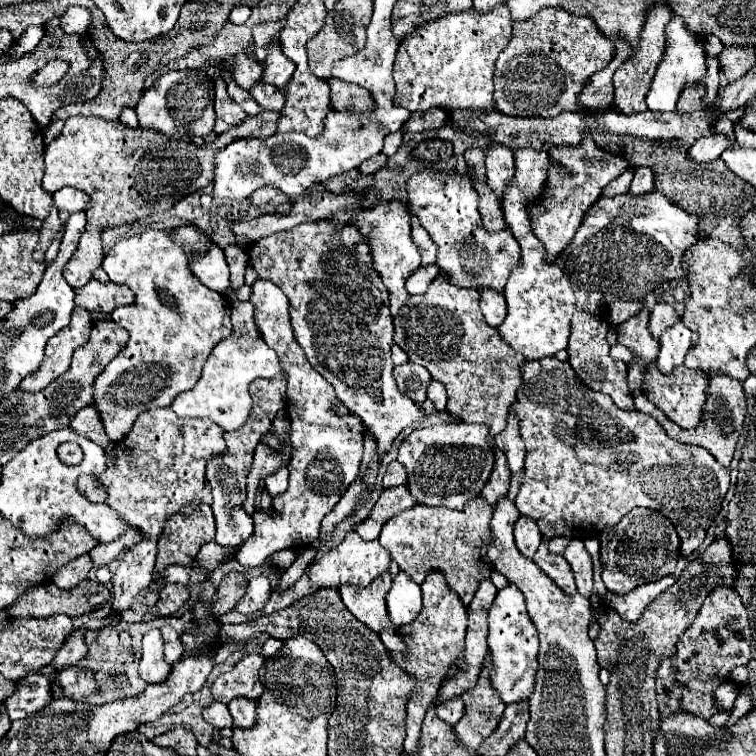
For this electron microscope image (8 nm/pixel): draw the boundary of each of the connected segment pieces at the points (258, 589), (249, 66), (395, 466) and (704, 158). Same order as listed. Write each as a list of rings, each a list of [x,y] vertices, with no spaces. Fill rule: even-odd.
[[[264,576],[252,578],[248,584],[248,592],[236,604],[236,610],[240,614],[254,614],[264,608],[264,604],[268,602],[268,596],[270,596],[270,580]]]
[[[244,50],[234,58],[234,80],[236,80],[236,84],[240,86],[240,88],[244,88],[244,90],[248,90],[250,92],[250,88],[254,86],[254,84],[258,84],[258,82],[262,82],[262,66],[256,62],[256,60],[252,60]]]
[[[398,460],[390,462],[382,482],[384,482],[384,486],[386,486],[386,488],[392,488],[392,486],[400,486],[400,484],[406,484],[406,470],[404,470],[404,466],[402,466]]]
[[[704,136],[698,138],[698,142],[694,142],[688,148],[688,156],[694,162],[712,162],[716,158],[720,158],[720,154],[728,148],[728,140],[724,136]]]

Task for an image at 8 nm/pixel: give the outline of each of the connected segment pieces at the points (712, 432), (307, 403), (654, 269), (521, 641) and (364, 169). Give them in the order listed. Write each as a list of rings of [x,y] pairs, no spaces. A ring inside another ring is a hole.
[[[714,372],[708,376],[708,392],[706,392],[706,402],[704,402],[704,412],[700,418],[700,424],[694,429],[682,429],[674,424],[666,415],[654,404],[652,404],[644,394],[634,397],[634,404],[638,411],[650,414],[664,428],[666,434],[672,440],[684,442],[684,444],[696,444],[696,446],[704,446],[720,464],[730,466],[732,458],[734,458],[734,450],[736,450],[736,442],[742,434],[742,424],[744,424],[744,414],[746,414],[746,396],[742,390],[742,382],[722,374],[722,372]]]
[[[256,280],[252,286],[252,296],[250,302],[256,308],[256,322],[258,322],[258,330],[264,338],[264,342],[278,354],[280,358],[280,368],[282,374],[287,380],[287,401],[286,413],[290,422],[292,422],[292,430],[290,430],[290,438],[292,438],[292,460],[290,460],[290,484],[287,490],[272,498],[272,508],[274,515],[271,517],[265,512],[256,511],[252,514],[254,522],[254,534],[242,544],[236,560],[244,566],[260,566],[270,554],[284,550],[284,548],[298,548],[298,546],[310,546],[312,540],[318,536],[320,530],[320,522],[322,518],[336,506],[336,502],[342,498],[342,494],[348,490],[348,486],[358,478],[360,474],[360,464],[362,464],[362,454],[364,454],[364,428],[362,428],[362,418],[354,416],[354,414],[346,414],[346,416],[336,416],[334,408],[336,404],[340,404],[334,386],[324,380],[308,362],[304,350],[298,346],[296,338],[294,338],[294,330],[290,324],[290,302],[288,296],[274,284],[268,280]]]
[[[530,148],[516,150],[514,158],[516,158],[516,176],[514,182],[506,188],[502,210],[508,228],[522,246],[522,254],[520,254],[520,262],[512,268],[510,278],[504,286],[508,314],[506,320],[498,326],[498,332],[500,338],[516,352],[524,354],[524,358],[542,360],[546,356],[554,356],[558,350],[564,350],[568,346],[572,316],[576,312],[598,316],[598,300],[606,304],[618,298],[644,302],[644,298],[664,280],[684,278],[686,272],[682,268],[682,254],[686,248],[690,248],[692,242],[702,238],[702,234],[696,228],[696,218],[690,218],[684,210],[678,210],[666,196],[658,194],[656,190],[644,196],[624,194],[614,198],[598,198],[598,202],[594,202],[594,206],[590,206],[590,210],[584,214],[584,220],[578,232],[574,234],[574,238],[570,240],[570,244],[550,262],[544,244],[538,242],[538,238],[530,228],[530,206],[538,202],[538,198],[544,194],[548,170],[554,162],[550,160],[548,152],[536,152]],[[518,168],[528,168],[528,170],[518,174]]]
[[[514,582],[498,590],[498,596],[488,614],[488,626],[490,626],[488,646],[490,646],[490,658],[494,662],[492,682],[500,698],[506,704],[530,698],[530,690],[534,688],[534,674],[538,668],[536,664],[538,634],[534,622],[528,616],[528,610],[524,608],[524,594]]]
[[[382,152],[365,160],[360,166],[359,170],[362,175],[374,175],[381,167],[386,166],[387,156]]]

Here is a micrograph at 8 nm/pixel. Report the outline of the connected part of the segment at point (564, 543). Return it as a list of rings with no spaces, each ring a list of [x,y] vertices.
[[[556,536],[556,538],[548,540],[548,550],[550,550],[552,554],[564,554],[564,550],[566,550],[566,548],[568,548],[568,544],[570,544],[570,540],[572,540],[572,538]]]

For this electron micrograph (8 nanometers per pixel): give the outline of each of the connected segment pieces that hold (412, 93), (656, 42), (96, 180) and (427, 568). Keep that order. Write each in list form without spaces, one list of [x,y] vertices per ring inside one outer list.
[[[496,6],[494,10],[490,10],[490,14],[476,14],[474,8],[470,10],[464,10],[462,14],[450,14],[446,18],[438,18],[438,22],[428,22],[426,26],[422,26],[422,30],[416,30],[414,34],[410,34],[410,38],[406,38],[406,42],[400,42],[400,48],[398,48],[398,54],[396,54],[396,62],[394,62],[394,82],[396,82],[396,96],[394,96],[394,104],[396,106],[402,106],[410,112],[424,112],[424,110],[430,110],[430,108],[444,108],[448,112],[452,110],[496,110],[496,100],[492,96],[492,76],[494,76],[494,70],[496,70],[496,60],[498,60],[498,54],[508,46],[508,42],[512,40],[512,20],[510,20],[510,12],[508,12],[508,6]]]
[[[656,4],[648,10],[648,18],[644,24],[644,30],[640,34],[642,42],[638,48],[638,54],[634,54],[634,58],[628,58],[614,74],[614,104],[622,114],[636,114],[636,112],[644,112],[646,106],[646,94],[650,90],[654,72],[660,64],[660,60],[664,58],[664,50],[666,50],[666,24],[670,22],[672,12],[668,6],[664,4]]]
[[[262,110],[260,116],[248,118],[242,126],[232,126],[202,148],[184,140],[168,140],[154,130],[132,130],[120,122],[106,122],[94,116],[68,118],[60,136],[46,146],[46,174],[42,180],[42,188],[50,194],[62,186],[74,186],[90,198],[90,206],[84,210],[88,218],[86,230],[70,262],[64,266],[66,282],[78,288],[92,278],[92,272],[102,264],[100,240],[104,230],[138,222],[150,214],[162,214],[174,200],[206,188],[212,182],[212,172],[204,170],[214,168],[214,154],[222,146],[236,138],[268,138],[276,132],[280,118],[280,112]]]
[[[482,496],[466,504],[466,510],[462,512],[416,504],[414,508],[396,514],[384,524],[380,532],[380,544],[390,552],[392,562],[396,562],[404,574],[410,574],[416,584],[422,584],[426,574],[432,570],[446,574],[464,606],[468,606],[478,584],[494,570],[490,558],[486,556],[492,512],[494,508]]]

